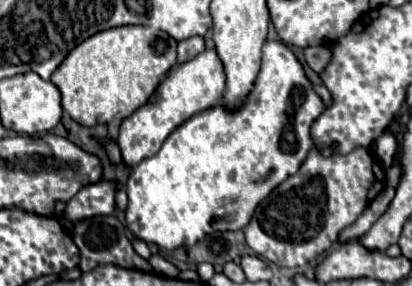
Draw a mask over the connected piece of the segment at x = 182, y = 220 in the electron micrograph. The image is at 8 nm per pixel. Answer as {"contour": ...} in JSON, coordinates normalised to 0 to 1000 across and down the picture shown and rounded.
{"contour":[[[646,147],[636,168],[636,238],[621,273],[617,315],[602,357],[573,392],[553,392],[539,371],[495,385],[442,441],[432,441],[393,503],[383,538],[350,552],[306,629],[311,720],[306,790],[325,832],[379,853],[403,874],[432,860],[471,860],[495,818],[529,804],[583,804],[612,762],[621,720],[699,615],[718,608],[743,538],[757,524],[752,434],[786,392],[782,343],[762,322],[752,280],[738,259],[733,224],[684,147]]]}

